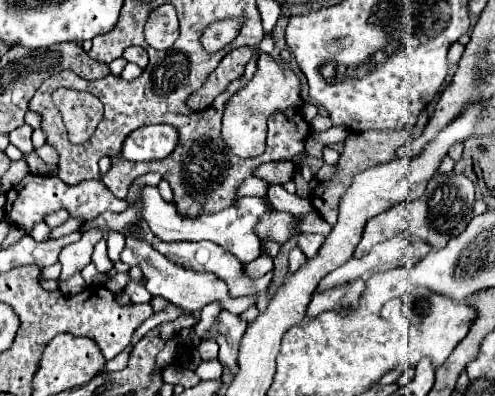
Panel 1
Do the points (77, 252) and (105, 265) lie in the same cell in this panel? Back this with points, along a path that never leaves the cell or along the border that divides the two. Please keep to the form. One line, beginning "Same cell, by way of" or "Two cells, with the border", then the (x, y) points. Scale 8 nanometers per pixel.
Two cells, with the border (92, 261), (92, 255), (95, 249), (95, 244), (97, 244), (97, 242), (100, 242), (101, 240), (106, 239)

